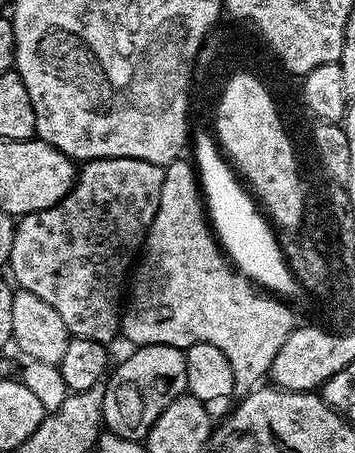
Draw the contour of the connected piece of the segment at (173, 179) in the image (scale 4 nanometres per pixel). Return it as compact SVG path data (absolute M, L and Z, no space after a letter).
M173 160L164 167L165 182L161 182L161 202L157 206L151 229L147 231L141 255L134 265L129 295L121 312L121 336L131 346L160 344L184 350L194 342L209 342L217 346L217 350L221 350L225 358L229 358L229 362L235 365L236 389L251 390L262 381L259 380L262 376L266 377L270 373L277 358L277 350L285 346L285 338L289 338L289 334L295 331L295 312L282 299L264 294L241 271L233 267L213 235L205 211L204 197L201 195L197 168L188 160Z

